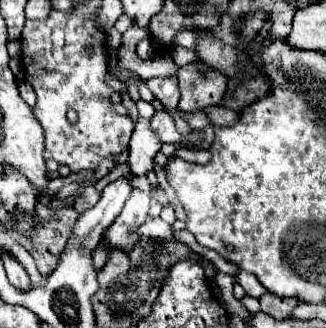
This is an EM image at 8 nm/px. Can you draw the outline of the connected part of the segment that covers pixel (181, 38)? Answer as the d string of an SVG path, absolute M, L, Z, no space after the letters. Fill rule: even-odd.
M188 29L178 31L178 33L176 33L176 37L174 37L174 43L176 43L176 45L184 45L184 47L188 47L188 49L194 49L194 47L196 47L194 33L192 33L192 31L188 31Z

